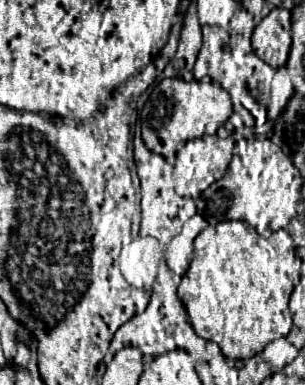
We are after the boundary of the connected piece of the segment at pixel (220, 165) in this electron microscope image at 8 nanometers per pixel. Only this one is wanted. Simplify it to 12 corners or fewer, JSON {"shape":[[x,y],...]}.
{"shape":[[224,127],[176,153],[174,189],[196,199],[230,165]]}

